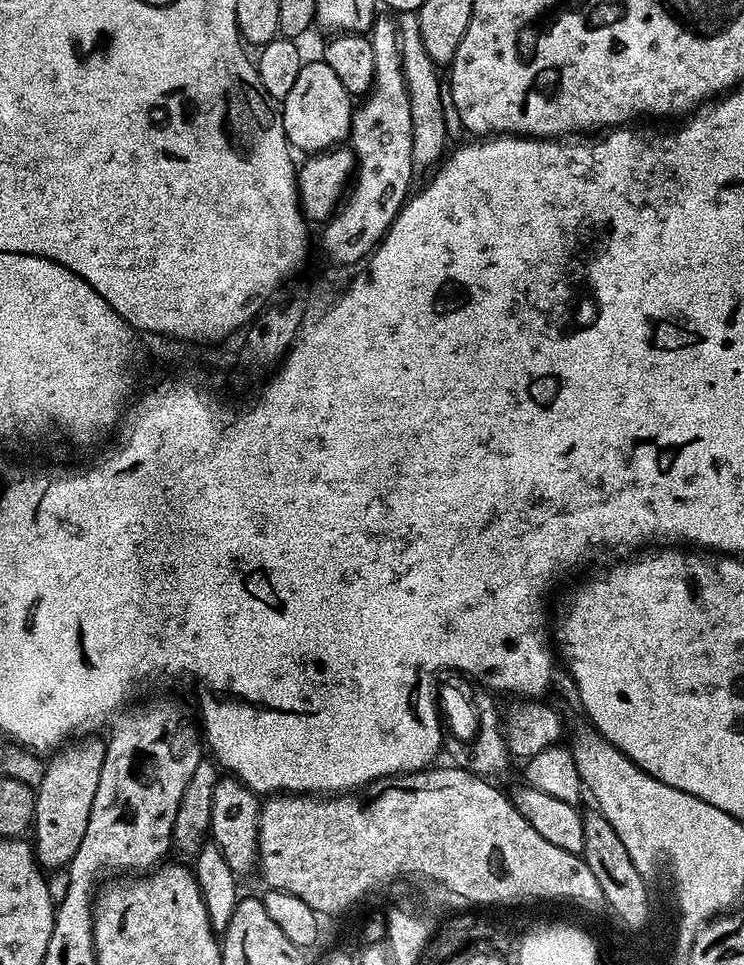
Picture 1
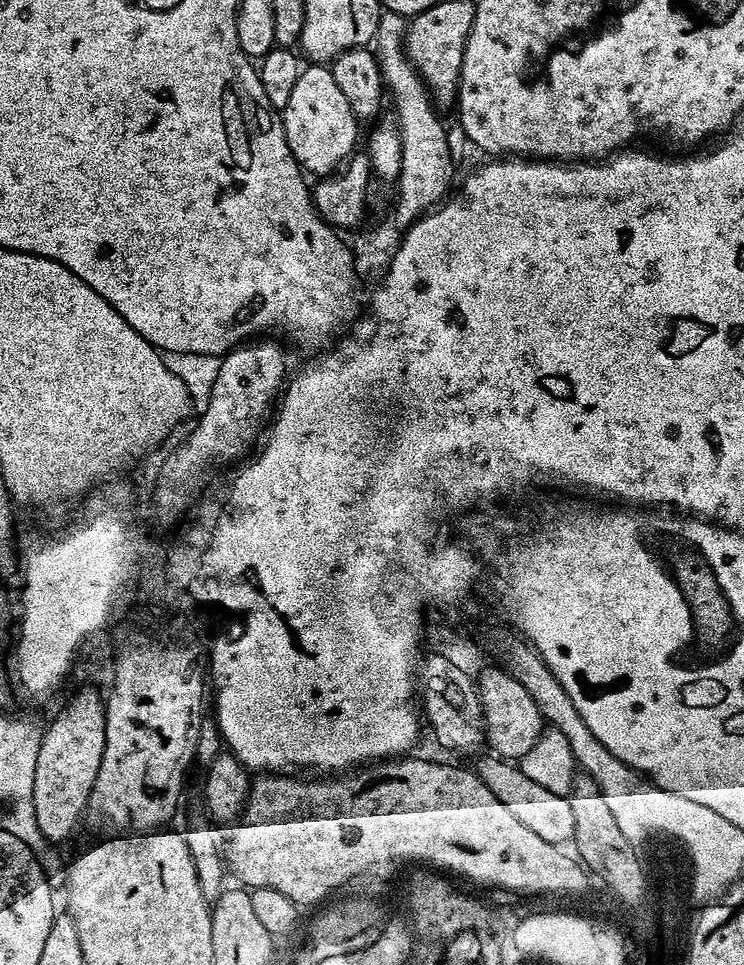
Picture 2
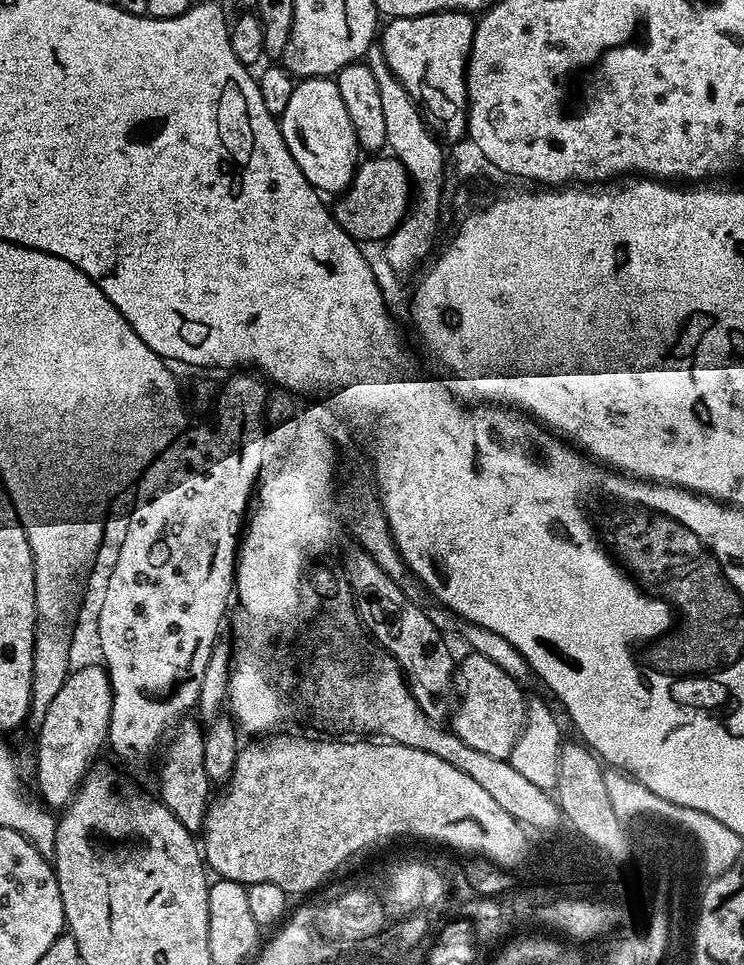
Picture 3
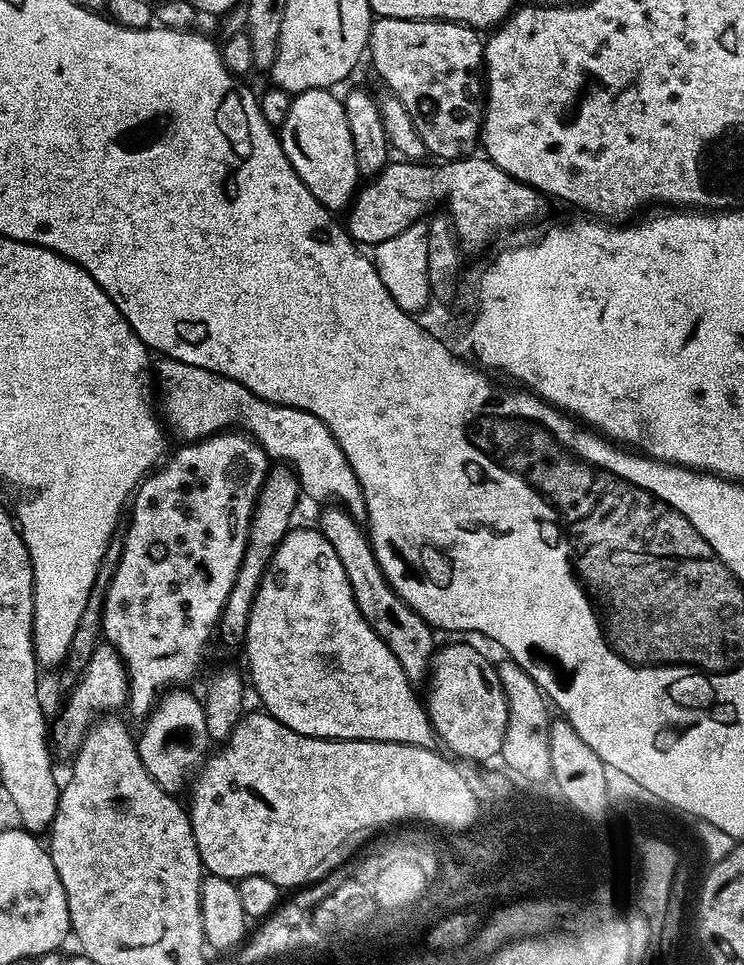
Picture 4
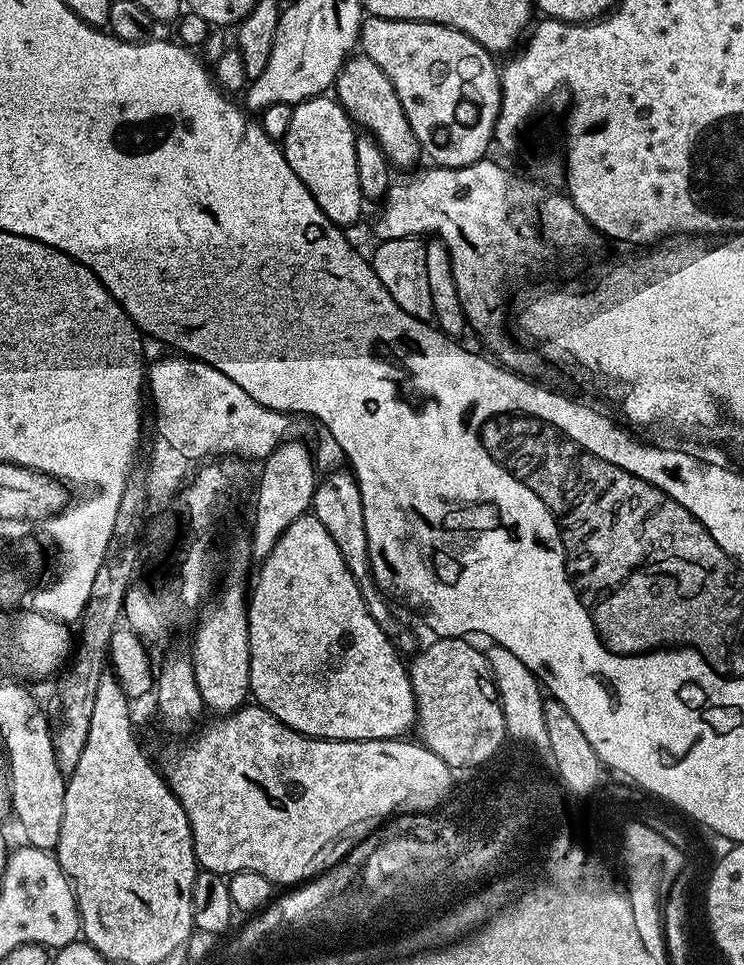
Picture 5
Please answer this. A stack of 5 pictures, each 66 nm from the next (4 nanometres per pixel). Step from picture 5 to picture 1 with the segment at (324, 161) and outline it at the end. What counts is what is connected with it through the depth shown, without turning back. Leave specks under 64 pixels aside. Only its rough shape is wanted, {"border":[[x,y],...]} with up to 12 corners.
{"border":[[322,58],[301,63],[282,101],[289,145],[343,145],[353,97]]}

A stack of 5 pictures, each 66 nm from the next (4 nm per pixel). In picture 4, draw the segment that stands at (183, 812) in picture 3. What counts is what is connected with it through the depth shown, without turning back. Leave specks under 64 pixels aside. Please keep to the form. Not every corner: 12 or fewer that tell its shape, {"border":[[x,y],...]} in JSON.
{"border":[[166,692],[137,739],[175,796],[212,748],[203,701]]}

